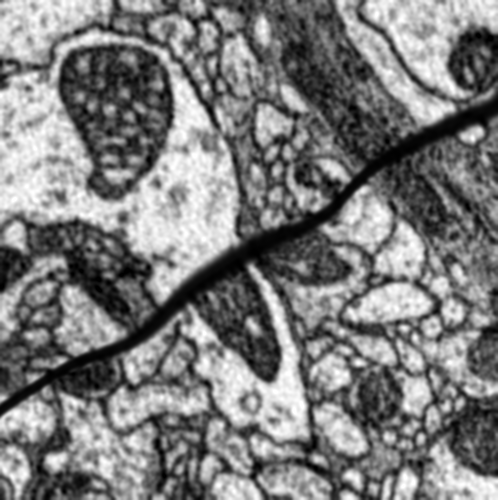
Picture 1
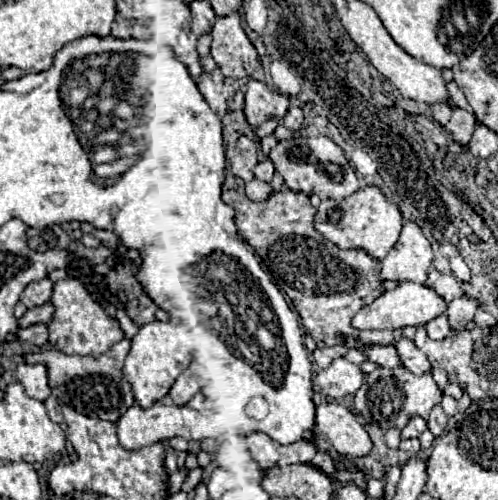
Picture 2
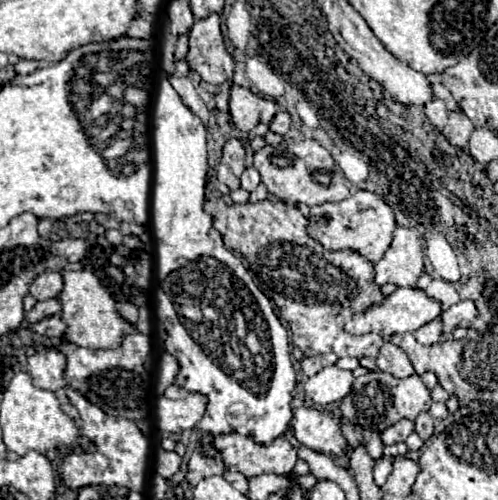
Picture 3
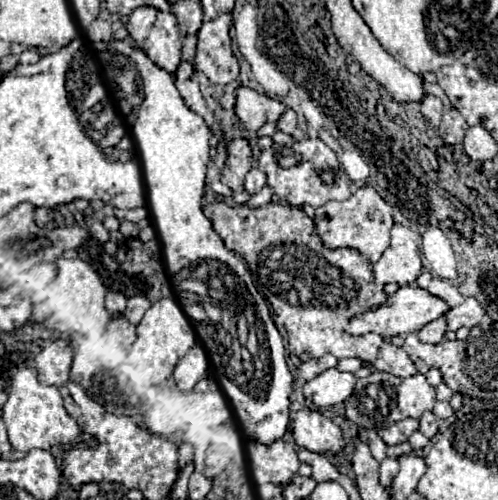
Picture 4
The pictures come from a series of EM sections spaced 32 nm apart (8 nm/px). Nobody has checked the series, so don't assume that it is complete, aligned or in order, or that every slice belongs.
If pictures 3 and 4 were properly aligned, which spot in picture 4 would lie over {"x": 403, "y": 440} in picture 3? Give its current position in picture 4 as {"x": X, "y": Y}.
{"x": 407, "y": 440}

